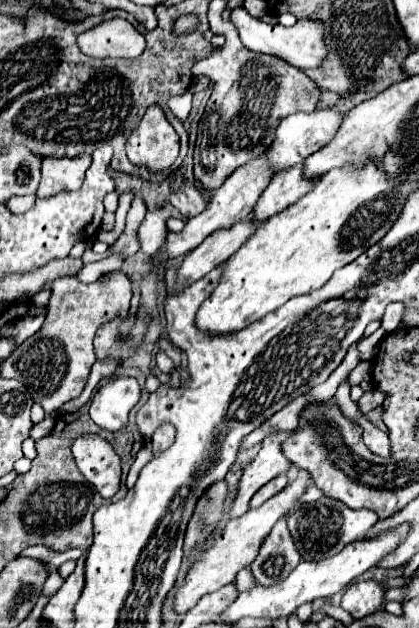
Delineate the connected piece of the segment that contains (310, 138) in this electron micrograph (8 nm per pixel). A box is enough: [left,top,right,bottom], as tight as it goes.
[269,106,345,172]

